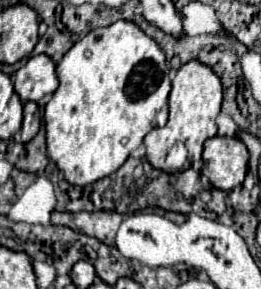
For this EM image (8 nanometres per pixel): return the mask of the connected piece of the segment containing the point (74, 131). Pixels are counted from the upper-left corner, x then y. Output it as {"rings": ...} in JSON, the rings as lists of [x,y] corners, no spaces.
{"rings":[[[117,20],[111,26],[91,30],[61,58],[57,64],[57,78],[59,88],[45,106],[47,156],[57,164],[69,184],[89,186],[113,174],[143,142],[147,132],[167,124],[171,80],[165,52],[135,22]]]}

